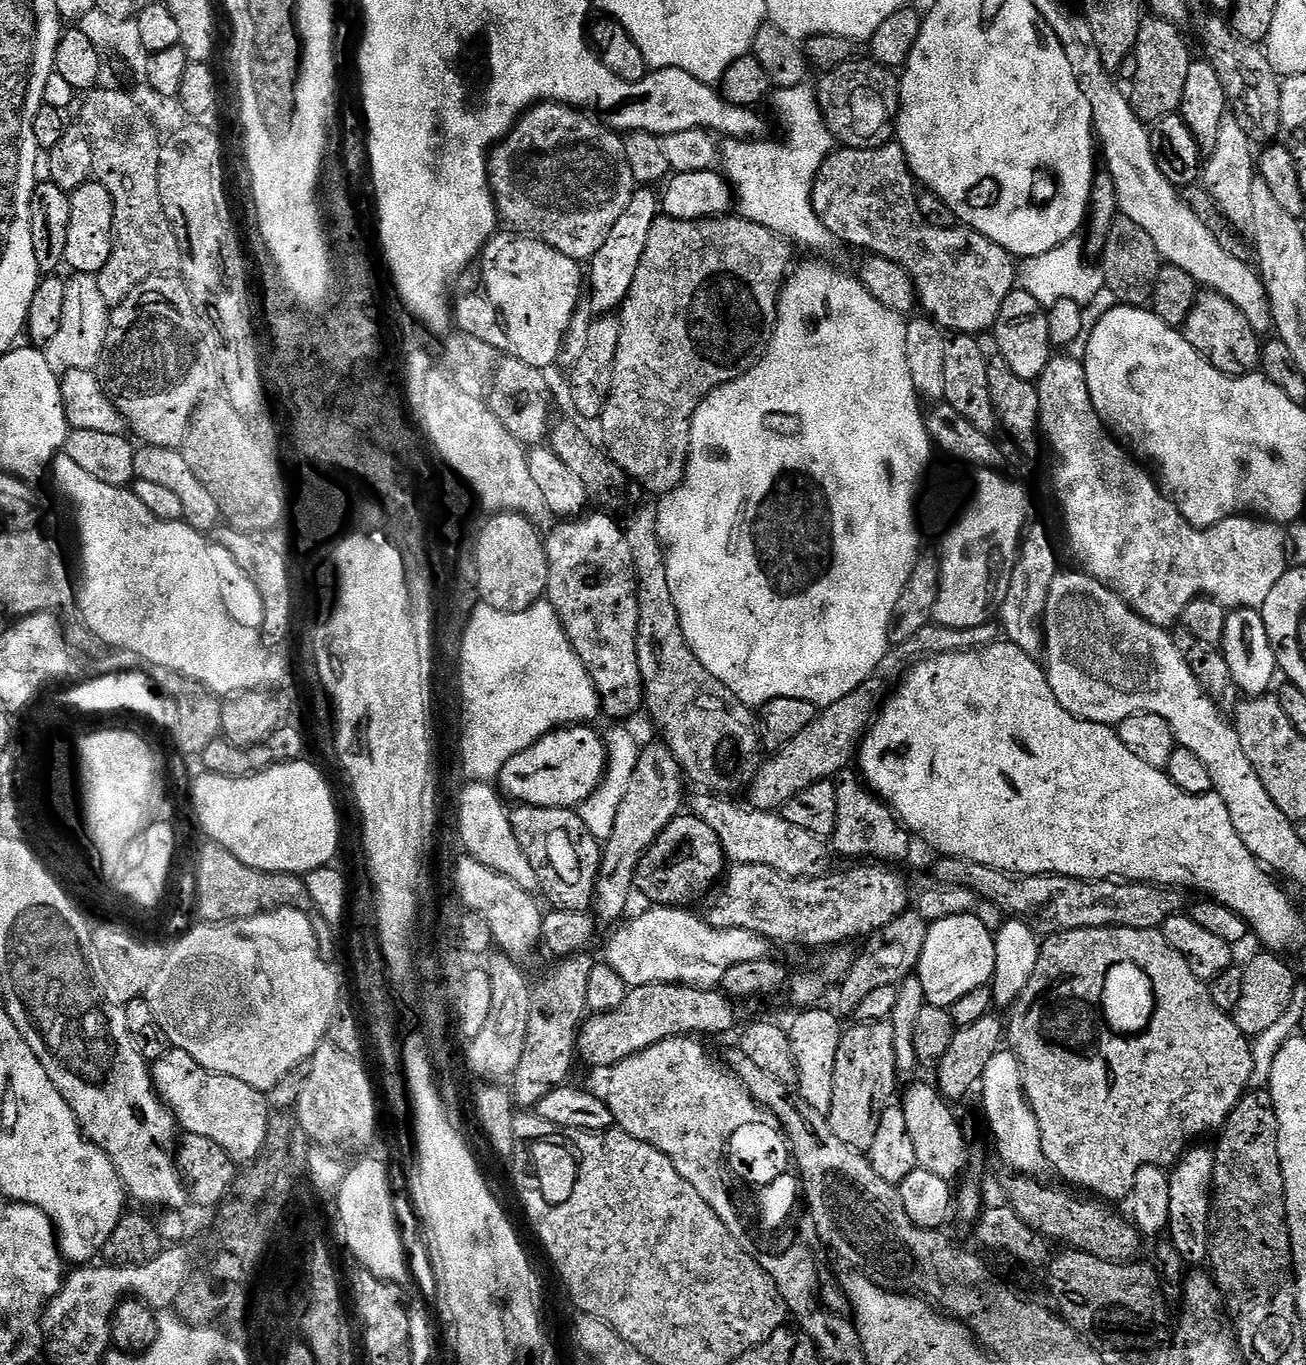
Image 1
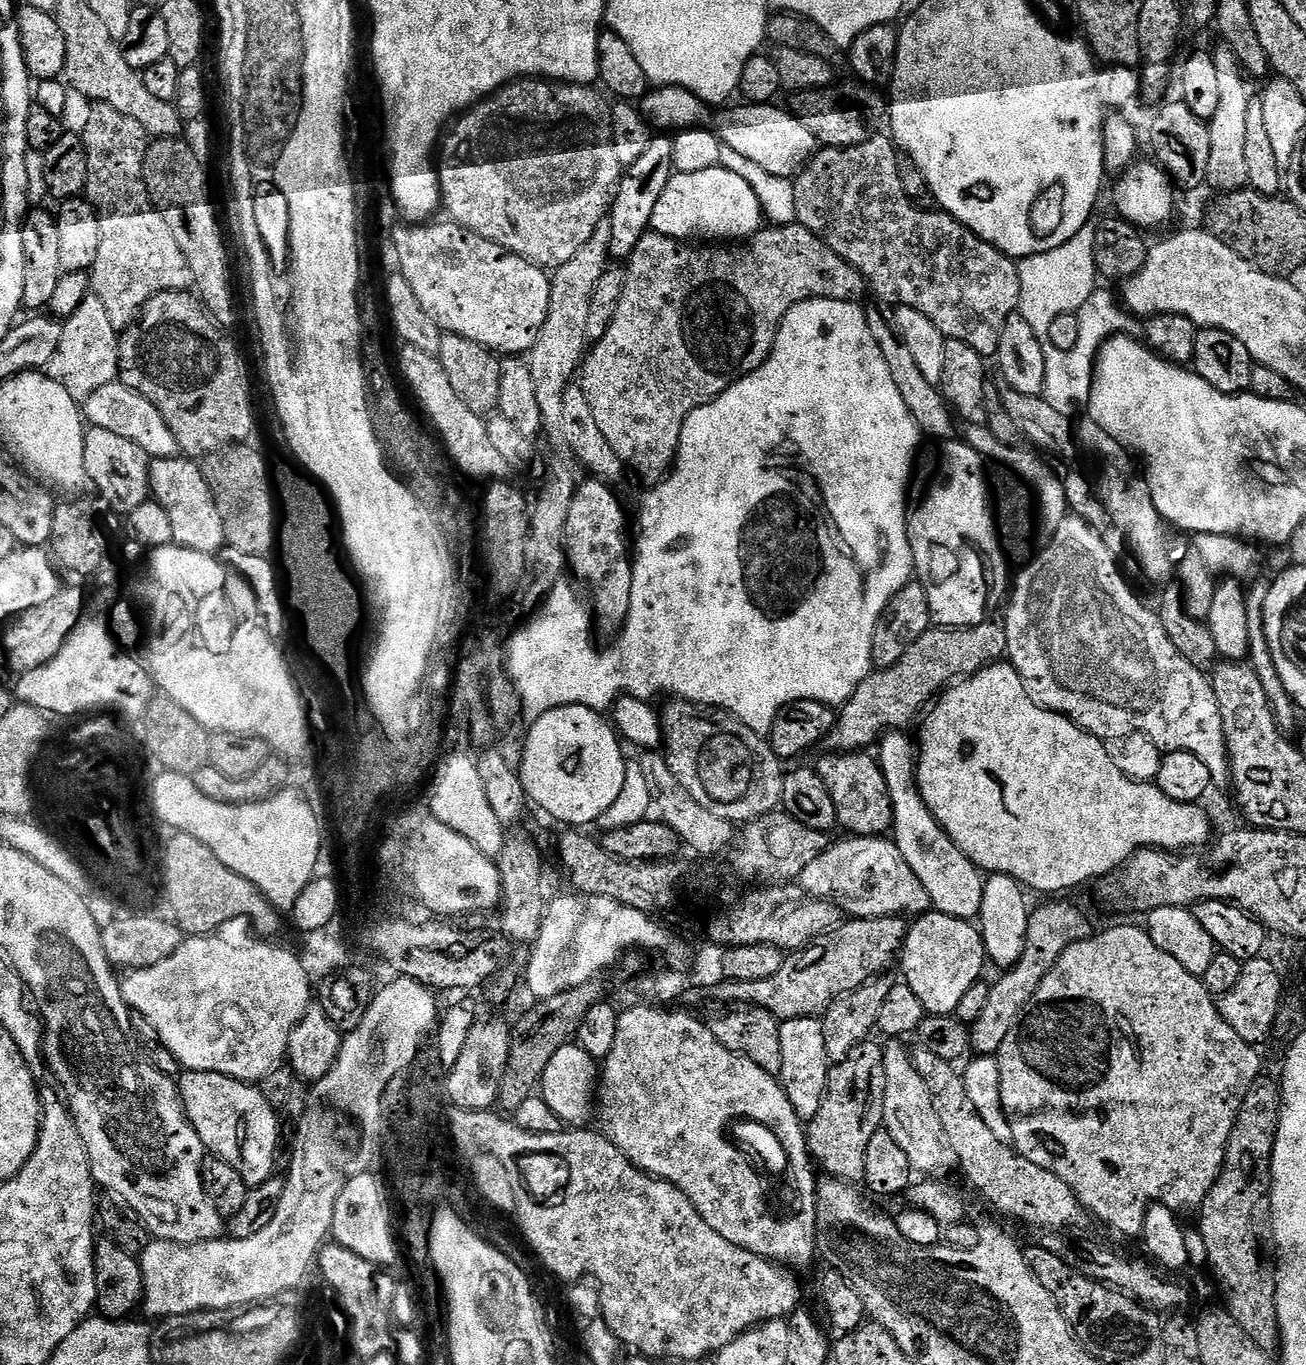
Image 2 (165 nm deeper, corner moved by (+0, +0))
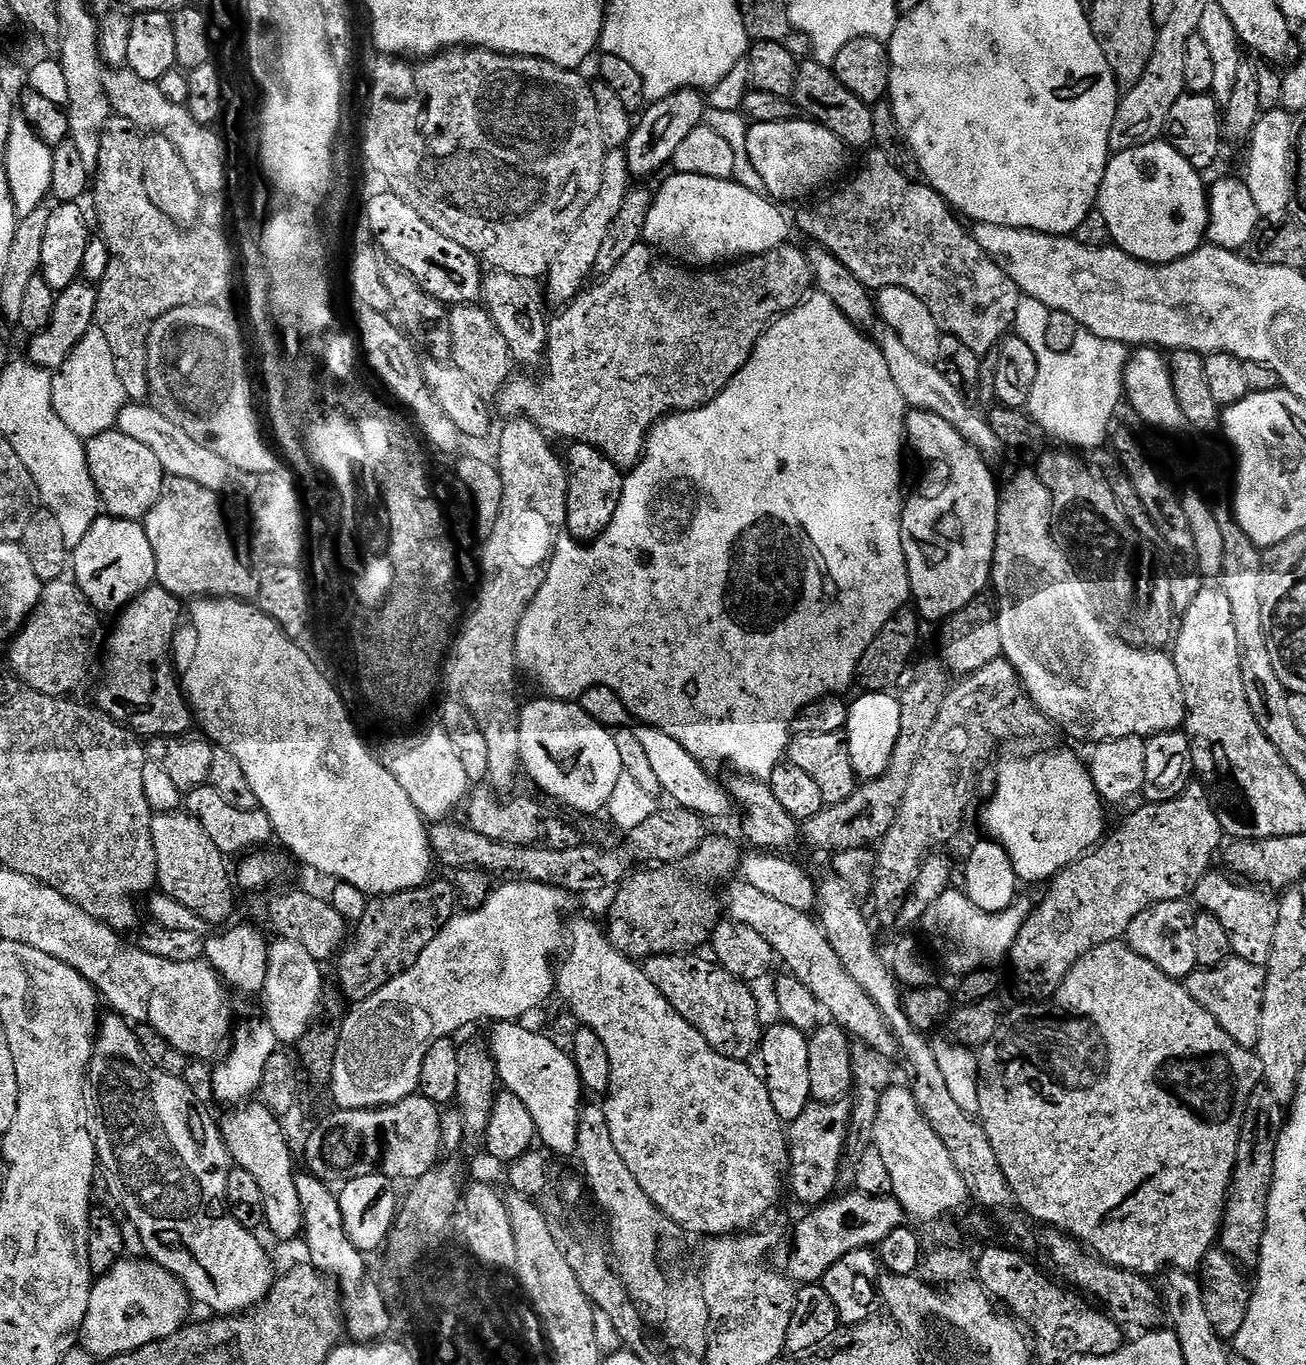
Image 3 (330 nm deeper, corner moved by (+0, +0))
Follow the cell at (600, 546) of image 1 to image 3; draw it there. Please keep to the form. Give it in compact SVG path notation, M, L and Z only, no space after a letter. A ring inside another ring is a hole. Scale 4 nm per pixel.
M573 443L566 452L568 470L568 522L567 535L573 540L591 542L598 539L610 526L610 518L614 518L614 510L618 510L618 502L622 498L625 473L610 462L603 452L594 446Z

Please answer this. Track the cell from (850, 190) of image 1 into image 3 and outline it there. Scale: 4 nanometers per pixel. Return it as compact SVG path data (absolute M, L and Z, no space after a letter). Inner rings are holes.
M878 150L868 154L856 177L841 192L818 201L813 208L802 209L796 220L794 216L795 227L797 224L813 245L824 247L842 262L869 290L898 286L922 298L943 335L958 338L958 342L970 346L976 356L987 357L987 352L991 353L1013 331L1015 311L1022 295L1020 287L1009 278L1006 270L1002 270L1002 266L998 266L998 262L988 257L982 246L978 246L971 231L959 224L957 213L944 197L927 183L902 175L886 154Z

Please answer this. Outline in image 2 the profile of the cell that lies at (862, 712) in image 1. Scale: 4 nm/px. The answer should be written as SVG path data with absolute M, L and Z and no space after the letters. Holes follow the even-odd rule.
M990 618L985 619L978 627L932 626L916 638L894 664L888 668L869 672L868 677L858 686L858 690L854 690L854 694L850 694L850 698L845 704L839 705L837 722L826 737L826 744L832 747L829 749L840 752L868 750L871 744L873 747L880 737L889 730L907 729L907 724L916 715L918 715L917 717L921 715L920 707L928 699L931 701L933 698L939 697L944 689L949 687L957 678L973 676L989 664L1001 661L1007 655L1008 650L1006 634L999 621L992 622L991 620Z

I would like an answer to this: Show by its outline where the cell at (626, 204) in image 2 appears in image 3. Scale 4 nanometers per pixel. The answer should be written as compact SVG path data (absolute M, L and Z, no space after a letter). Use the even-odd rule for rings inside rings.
M683 88L666 98L651 101L643 109L626 145L629 177L652 176L659 168L667 169L671 165L674 150L678 150L678 145L689 136L690 130L704 123L704 96L703 91Z

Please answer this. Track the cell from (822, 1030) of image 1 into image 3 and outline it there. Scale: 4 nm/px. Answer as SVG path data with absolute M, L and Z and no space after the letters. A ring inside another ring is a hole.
M776 1022L773 1028L765 1027L760 1037L760 1046L758 1049L758 1060L764 1063L762 1075L764 1085L768 1088L770 1102L774 1102L774 1110L782 1122L791 1122L797 1120L801 1114L808 1109L812 1100L810 1094L810 1050L808 1049L808 1036L801 1028L795 1028L793 1024Z

